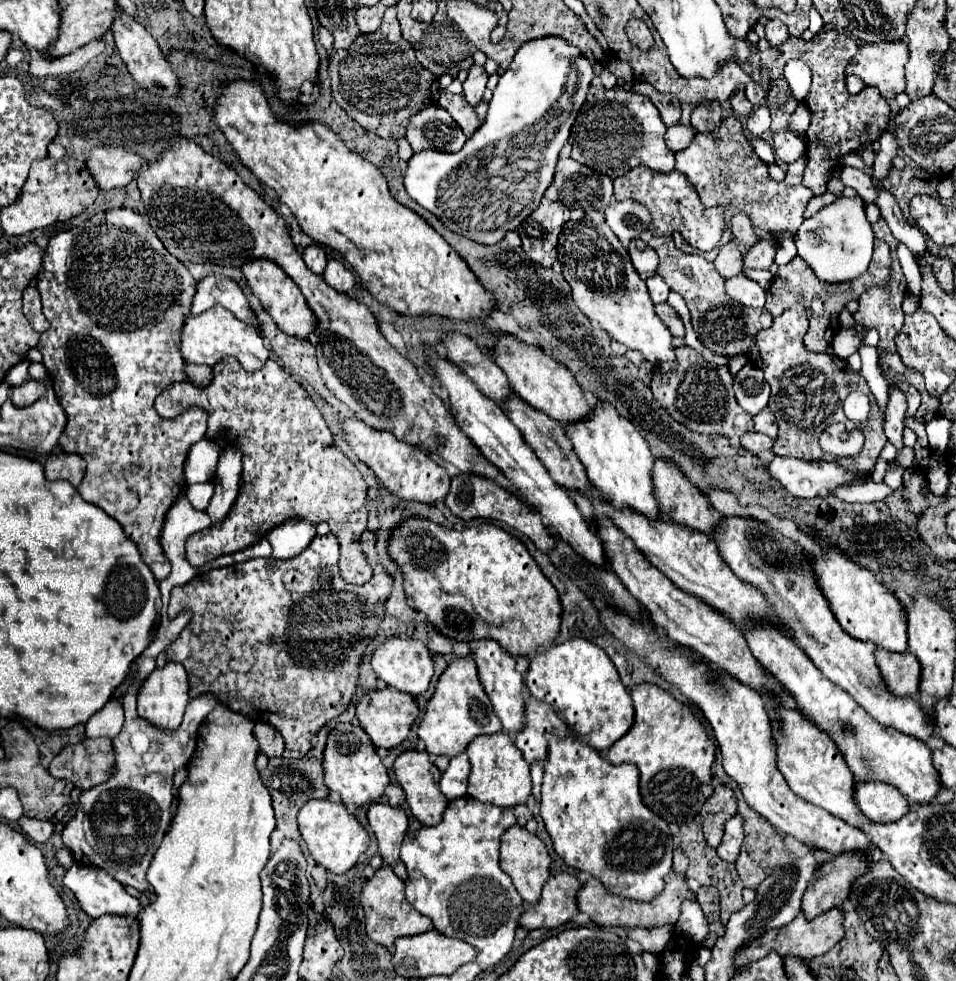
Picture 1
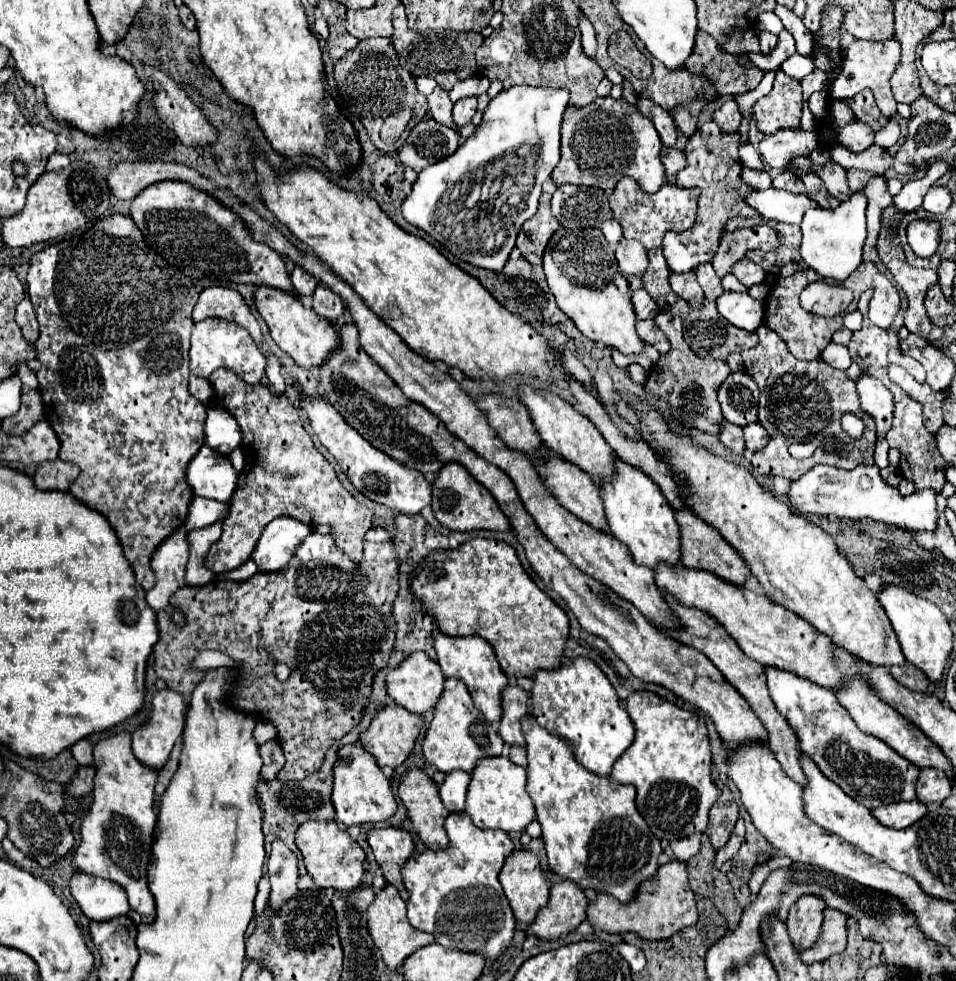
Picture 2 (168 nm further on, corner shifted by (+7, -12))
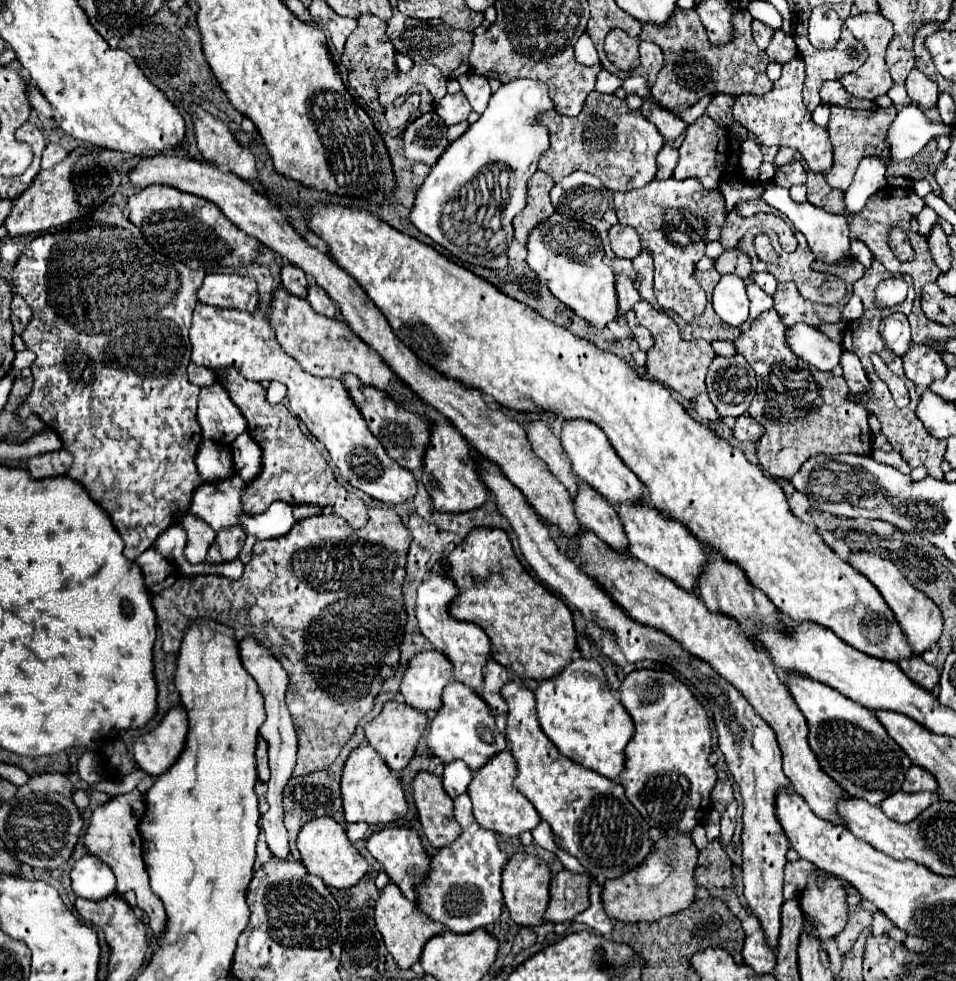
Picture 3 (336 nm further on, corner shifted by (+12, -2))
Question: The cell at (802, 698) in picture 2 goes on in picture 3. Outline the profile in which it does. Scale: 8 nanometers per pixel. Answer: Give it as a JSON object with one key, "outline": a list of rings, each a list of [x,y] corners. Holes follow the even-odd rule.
{"outline":[[[788,675],[786,687],[808,721],[810,749],[818,757],[822,769],[842,789],[872,805],[880,805],[888,795],[900,791],[912,761],[900,745],[894,743],[872,709],[862,707],[860,703],[840,695],[836,689],[810,677]]]}

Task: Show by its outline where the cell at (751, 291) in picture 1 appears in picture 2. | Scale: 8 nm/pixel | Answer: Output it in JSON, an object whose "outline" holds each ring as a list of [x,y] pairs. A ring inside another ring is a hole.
{"outline":[[[725,291],[717,299],[719,313],[735,327],[745,331],[755,331],[761,325],[763,303],[753,299],[749,293],[731,293]]]}

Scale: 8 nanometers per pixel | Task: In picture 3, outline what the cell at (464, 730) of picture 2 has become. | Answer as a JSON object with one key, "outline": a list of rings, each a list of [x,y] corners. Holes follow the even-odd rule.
{"outline":[[[452,681],[446,685],[442,701],[444,705],[430,723],[430,731],[428,731],[428,747],[438,759],[442,759],[444,763],[460,759],[468,763],[472,771],[478,771],[494,755],[502,753],[508,747],[504,735],[498,731],[494,723],[492,711],[488,711],[488,705],[474,689],[470,689],[460,681]]]}

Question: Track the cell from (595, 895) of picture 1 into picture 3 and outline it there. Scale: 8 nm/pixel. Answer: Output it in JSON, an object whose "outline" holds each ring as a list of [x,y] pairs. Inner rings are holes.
{"outline":[[[680,833],[674,843],[658,841],[650,851],[648,859],[634,867],[632,871],[624,873],[622,877],[610,879],[604,883],[602,901],[604,909],[612,919],[638,923],[638,921],[658,921],[666,915],[674,915],[686,909],[694,901],[696,881],[694,881],[694,867],[698,859],[698,849],[692,837]]]}

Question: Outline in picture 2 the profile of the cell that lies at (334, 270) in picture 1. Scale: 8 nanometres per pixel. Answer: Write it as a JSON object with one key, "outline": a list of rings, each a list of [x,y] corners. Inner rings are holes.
{"outline":[[[319,283],[313,293],[313,311],[329,321],[335,321],[345,311],[345,305],[337,293],[333,293],[325,283]]]}

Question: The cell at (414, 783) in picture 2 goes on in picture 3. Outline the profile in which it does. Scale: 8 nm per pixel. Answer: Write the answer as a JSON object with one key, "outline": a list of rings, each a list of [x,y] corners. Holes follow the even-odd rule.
{"outline":[[[418,773],[414,779],[414,799],[422,823],[422,831],[434,847],[444,847],[460,837],[460,825],[452,811],[454,803],[442,787],[442,777],[434,773]]]}

